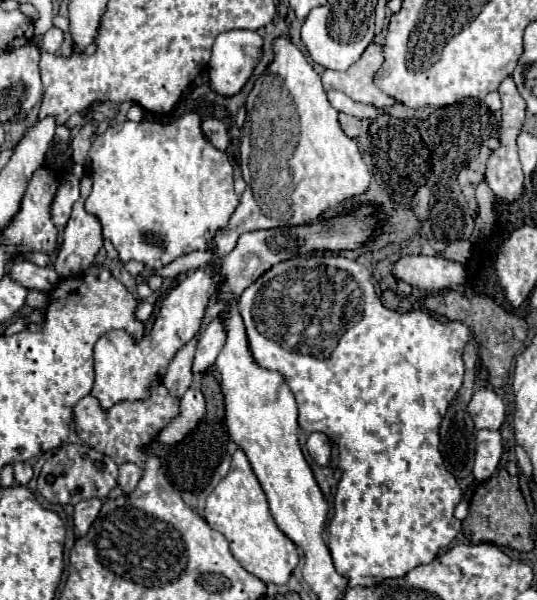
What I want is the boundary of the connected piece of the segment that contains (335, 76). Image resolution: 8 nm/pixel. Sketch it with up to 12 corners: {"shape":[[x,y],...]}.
{"shape":[[371,43],[347,71],[323,73],[323,87],[353,101],[387,107],[395,101],[373,83],[381,45]]}

